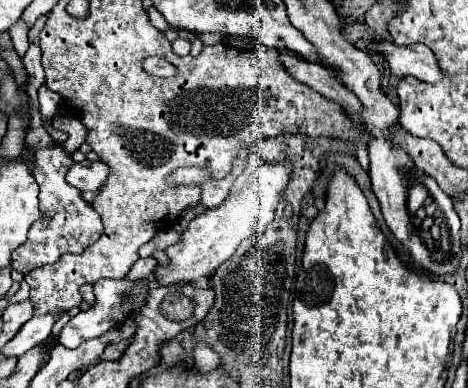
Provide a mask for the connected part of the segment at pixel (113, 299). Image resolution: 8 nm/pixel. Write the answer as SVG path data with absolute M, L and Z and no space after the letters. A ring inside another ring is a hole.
M150 275L142 283L130 283L126 279L102 279L102 281L94 283L94 295L96 295L94 307L90 311L86 311L86 313L78 313L76 317L72 317L64 325L64 329L62 329L62 333L58 337L58 343L64 345L66 349L74 349L82 341L100 337L108 329L116 327L128 313L136 313L136 309L140 309L144 305L144 299L148 295L148 285L152 285L152 283L154 283L154 275Z

